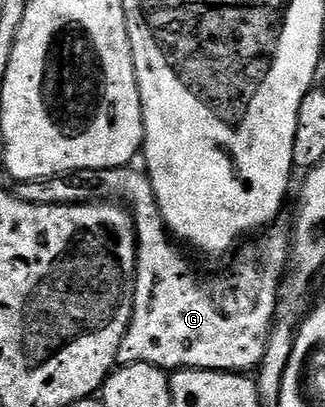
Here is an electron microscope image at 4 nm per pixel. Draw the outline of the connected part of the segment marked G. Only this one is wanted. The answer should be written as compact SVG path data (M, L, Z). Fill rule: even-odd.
M89 168L65 176L50 176L47 180L23 180L16 194L29 204L88 204L91 202L117 202L125 206L134 222L134 235L138 241L138 257L134 267L134 305L130 325L120 342L117 363L151 364L165 368L167 373L195 368L197 372L236 372L250 374L264 358L266 343L278 310L278 288L286 274L290 259L290 233L284 227L270 226L253 237L254 244L246 242L233 253L230 269L219 280L197 276L183 249L166 230L166 223L158 210L149 176L145 171L124 168Z

